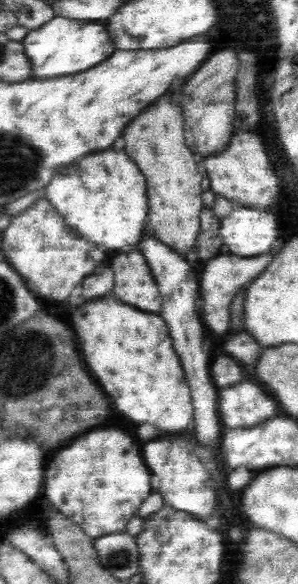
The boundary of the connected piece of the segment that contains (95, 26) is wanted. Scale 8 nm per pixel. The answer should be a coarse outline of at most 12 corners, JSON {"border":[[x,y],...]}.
{"border":[[54,16],[21,42],[33,79],[109,59],[104,23]]}

